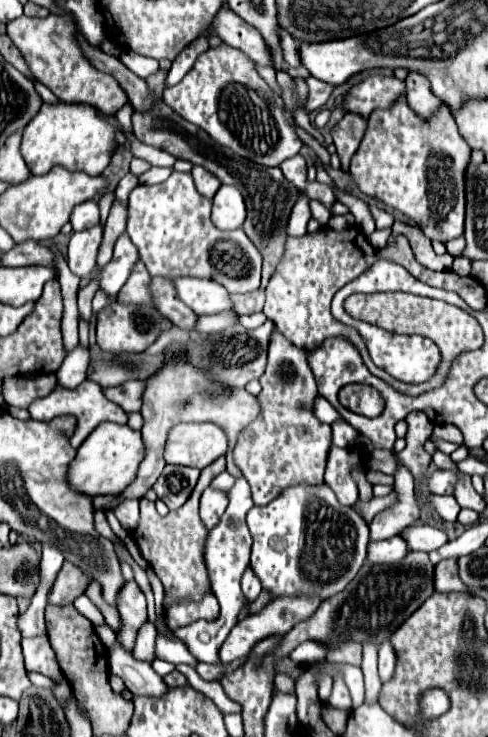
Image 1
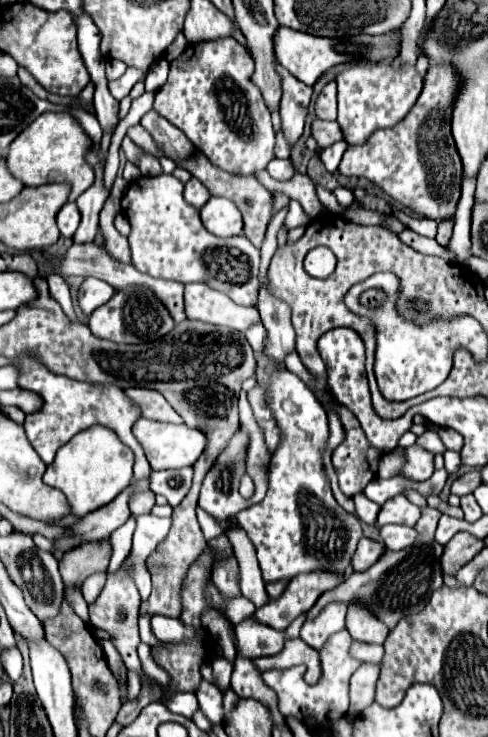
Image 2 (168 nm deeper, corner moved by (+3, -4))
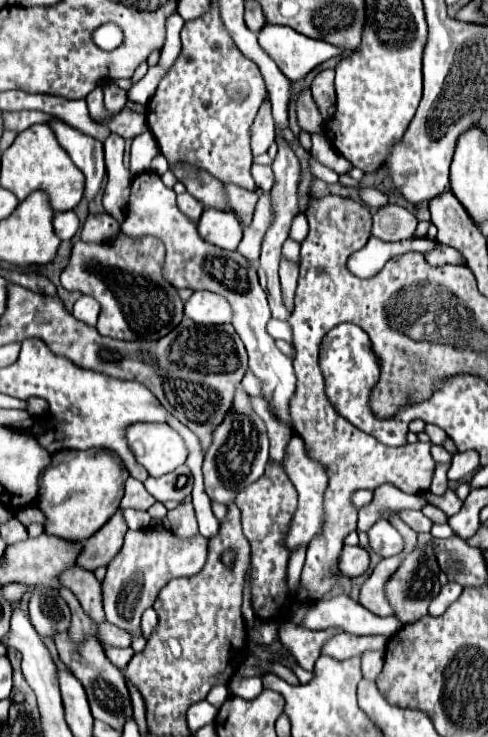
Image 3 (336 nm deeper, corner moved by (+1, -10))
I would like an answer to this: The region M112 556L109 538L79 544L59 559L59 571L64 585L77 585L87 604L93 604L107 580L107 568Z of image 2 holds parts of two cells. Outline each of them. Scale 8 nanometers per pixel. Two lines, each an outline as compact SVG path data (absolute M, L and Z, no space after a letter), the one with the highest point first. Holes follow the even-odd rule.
M109 538L79 544L59 559L59 571L64 585L82 586L94 572L107 572L112 546Z
M100 571L94 572L94 574L91 574L91 576L88 576L88 578L82 582L82 586L79 586L79 588L81 589L87 604L93 604L93 602L96 601L106 580L107 572Z

